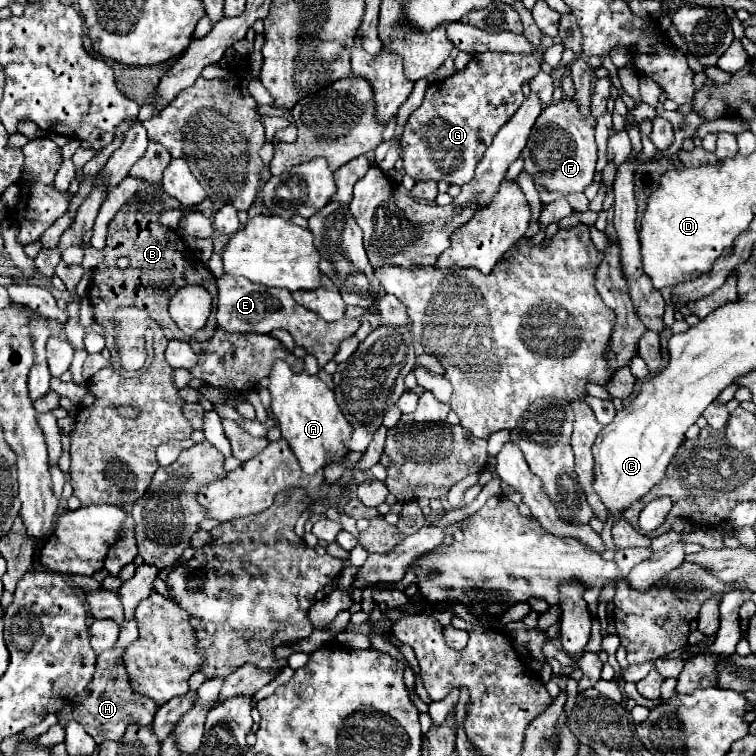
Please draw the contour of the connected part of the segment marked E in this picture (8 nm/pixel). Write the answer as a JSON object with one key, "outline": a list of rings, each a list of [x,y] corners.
{"outline":[[[220,276],[218,278],[218,312],[216,312],[220,328],[226,332],[258,332],[268,334],[270,330],[284,328],[292,334],[296,346],[306,348],[308,354],[316,356],[318,364],[324,366],[328,360],[334,358],[338,352],[338,346],[344,338],[352,336],[356,332],[354,318],[342,318],[336,322],[326,322],[314,312],[306,310],[304,306],[296,304],[292,294],[284,288],[262,288],[258,284],[252,284],[246,278],[234,278],[234,276]]]}

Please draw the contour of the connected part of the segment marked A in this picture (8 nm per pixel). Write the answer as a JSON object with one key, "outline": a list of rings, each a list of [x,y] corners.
{"outline":[[[274,360],[268,378],[268,390],[272,394],[272,414],[282,428],[282,438],[288,440],[302,470],[306,474],[314,474],[328,462],[344,456],[344,442],[352,436],[352,426],[342,416],[334,392],[318,376],[312,376],[304,370],[292,372],[284,360]]]}

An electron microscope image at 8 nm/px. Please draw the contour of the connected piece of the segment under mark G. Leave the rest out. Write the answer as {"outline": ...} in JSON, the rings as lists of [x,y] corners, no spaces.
{"outline":[[[484,52],[472,56],[462,72],[434,82],[424,94],[424,102],[414,110],[402,132],[404,170],[418,180],[446,180],[450,184],[466,184],[474,178],[474,170],[490,146],[496,132],[520,108],[524,94],[522,84],[532,80],[540,70],[542,58]]]}

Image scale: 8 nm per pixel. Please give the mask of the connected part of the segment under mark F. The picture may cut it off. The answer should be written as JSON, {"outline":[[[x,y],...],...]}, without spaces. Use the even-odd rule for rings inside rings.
{"outline":[[[562,100],[546,106],[530,132],[522,160],[524,172],[534,178],[536,186],[564,196],[584,192],[592,184],[596,172],[594,122],[584,118],[572,100]]]}

